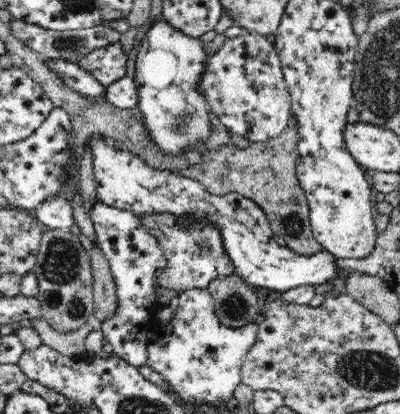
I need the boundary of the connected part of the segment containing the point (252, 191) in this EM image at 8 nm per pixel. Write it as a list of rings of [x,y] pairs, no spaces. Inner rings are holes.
[[[292,116],[287,128],[275,139],[252,143],[247,150],[239,150],[235,146],[211,150],[203,154],[203,162],[190,166],[180,175],[199,182],[215,196],[239,193],[254,200],[270,220],[273,236],[281,236],[289,251],[299,256],[314,256],[323,249],[313,236],[308,217],[308,204],[297,179],[295,163],[298,142],[297,121]],[[283,162],[285,162],[285,182],[277,178],[279,174],[277,170],[281,170]]]

